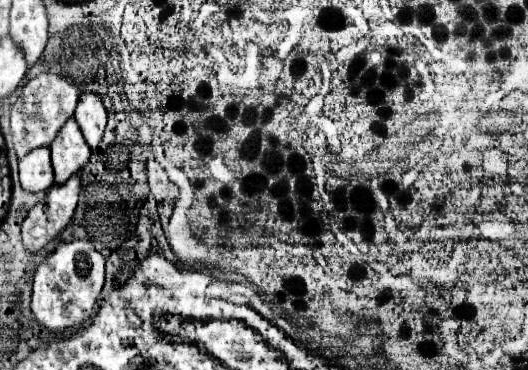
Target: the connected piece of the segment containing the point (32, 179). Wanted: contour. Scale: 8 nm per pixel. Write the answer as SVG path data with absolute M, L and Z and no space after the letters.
M49 146L35 148L19 160L19 180L29 192L47 192L53 184Z

